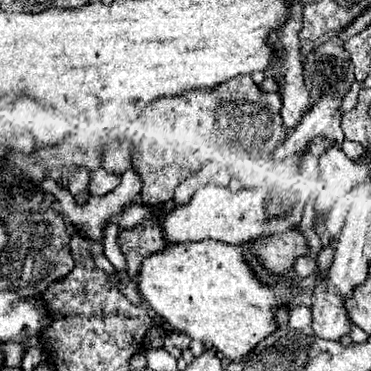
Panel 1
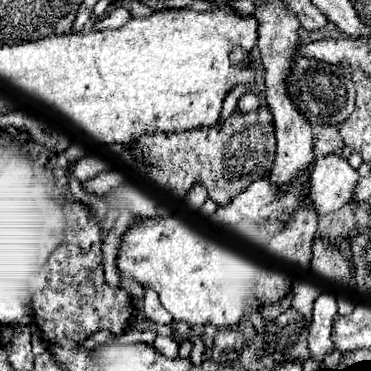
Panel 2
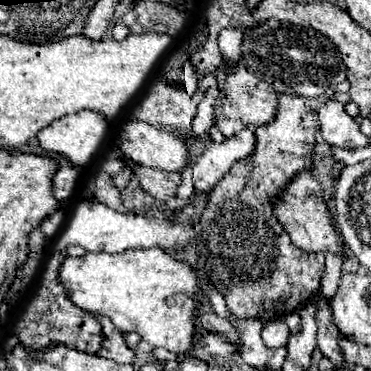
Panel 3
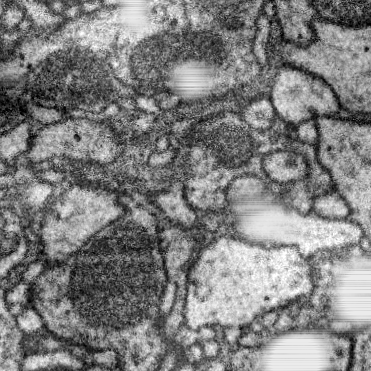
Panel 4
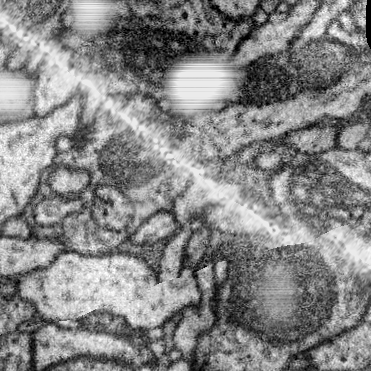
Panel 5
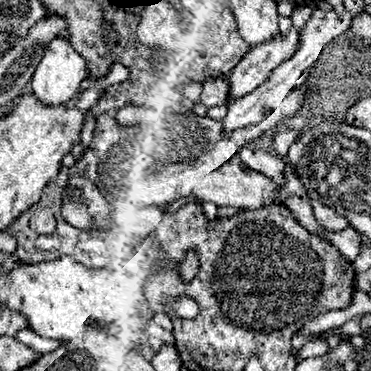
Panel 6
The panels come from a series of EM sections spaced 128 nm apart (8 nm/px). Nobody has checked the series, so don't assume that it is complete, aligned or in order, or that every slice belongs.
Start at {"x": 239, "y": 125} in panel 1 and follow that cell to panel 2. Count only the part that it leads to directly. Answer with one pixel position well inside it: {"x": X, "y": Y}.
{"x": 242, "y": 151}

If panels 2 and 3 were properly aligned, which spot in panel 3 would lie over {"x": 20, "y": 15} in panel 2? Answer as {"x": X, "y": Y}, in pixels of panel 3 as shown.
{"x": 45, "y": 14}

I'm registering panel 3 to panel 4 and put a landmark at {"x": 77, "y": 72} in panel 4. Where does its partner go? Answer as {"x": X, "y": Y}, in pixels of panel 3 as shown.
{"x": 277, "y": 45}

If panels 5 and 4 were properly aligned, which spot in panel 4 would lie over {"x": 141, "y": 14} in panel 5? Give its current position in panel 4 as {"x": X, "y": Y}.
{"x": 205, "y": 14}

